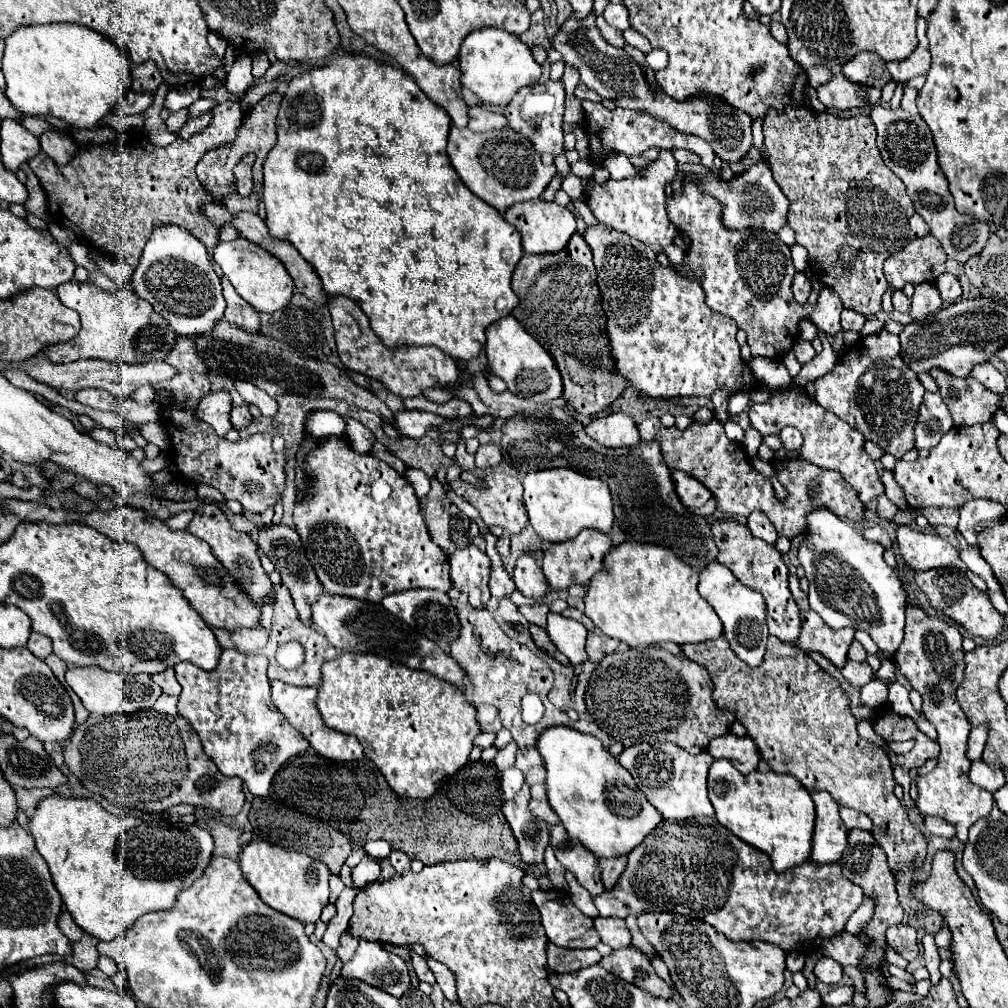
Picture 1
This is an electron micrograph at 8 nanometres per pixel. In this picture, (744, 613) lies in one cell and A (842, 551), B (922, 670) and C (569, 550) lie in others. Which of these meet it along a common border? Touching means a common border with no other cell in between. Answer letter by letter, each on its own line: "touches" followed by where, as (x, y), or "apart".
A: apart
B: apart
C: apart

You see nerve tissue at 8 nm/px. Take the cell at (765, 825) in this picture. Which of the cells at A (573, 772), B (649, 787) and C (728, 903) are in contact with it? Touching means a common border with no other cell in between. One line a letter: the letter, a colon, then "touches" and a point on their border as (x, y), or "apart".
A: apart
B: touches (707, 789)
C: touches (756, 848)

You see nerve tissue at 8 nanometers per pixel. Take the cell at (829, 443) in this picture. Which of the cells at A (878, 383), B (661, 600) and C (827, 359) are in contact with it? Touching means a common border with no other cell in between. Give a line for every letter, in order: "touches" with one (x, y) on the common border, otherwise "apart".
A: touches (840, 418)
B: apart
C: touches (798, 386)

